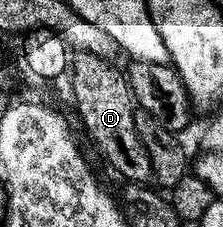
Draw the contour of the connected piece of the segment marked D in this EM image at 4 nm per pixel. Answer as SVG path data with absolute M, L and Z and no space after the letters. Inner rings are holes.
M76 52L73 57L71 93L75 96L75 109L87 137L95 144L103 161L127 183L147 183L152 180L151 160L135 130L137 108L126 76L111 66L112 62L96 53ZM75 69L75 74L74 73Z

